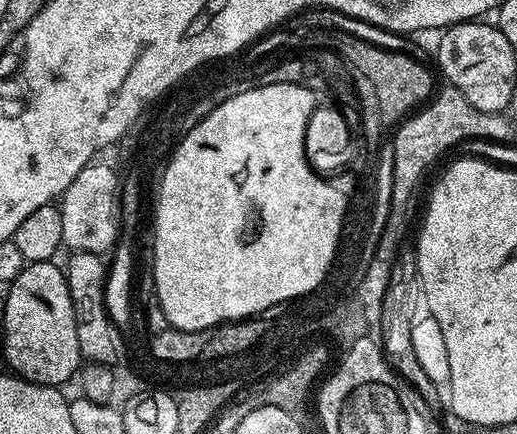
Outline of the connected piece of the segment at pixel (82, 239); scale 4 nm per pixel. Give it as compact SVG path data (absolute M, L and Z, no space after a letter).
M90 162L65 189L58 204L63 242L72 252L84 251L106 256L121 239L121 193L116 188L119 175L106 162Z

